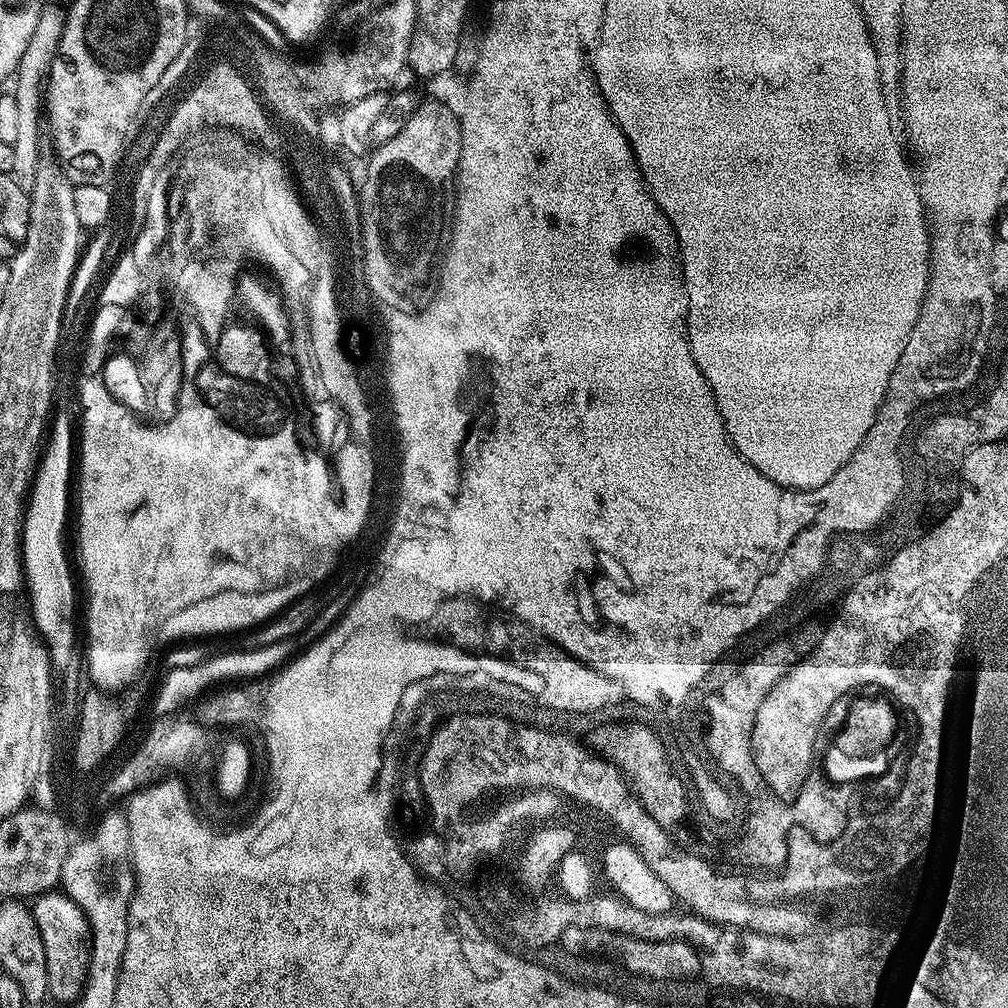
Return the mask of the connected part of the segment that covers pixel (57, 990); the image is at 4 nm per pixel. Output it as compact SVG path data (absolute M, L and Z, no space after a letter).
M53 890L31 901L30 911L38 928L42 946L46 950L48 990L53 997L71 1002L80 995L88 973L88 920L82 910L63 891Z

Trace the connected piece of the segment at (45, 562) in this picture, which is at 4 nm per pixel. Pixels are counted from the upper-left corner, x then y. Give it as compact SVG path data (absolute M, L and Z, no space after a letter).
M66 417L56 420L56 429L51 429L50 439L42 452L42 459L34 473L30 499L26 504L22 525L22 559L26 577L26 591L30 597L32 621L41 640L48 647L48 656L53 667L61 673L78 660L76 653L76 588L72 585L72 572L68 569L68 556L64 553L64 527L68 524L68 483L74 480L74 428Z

